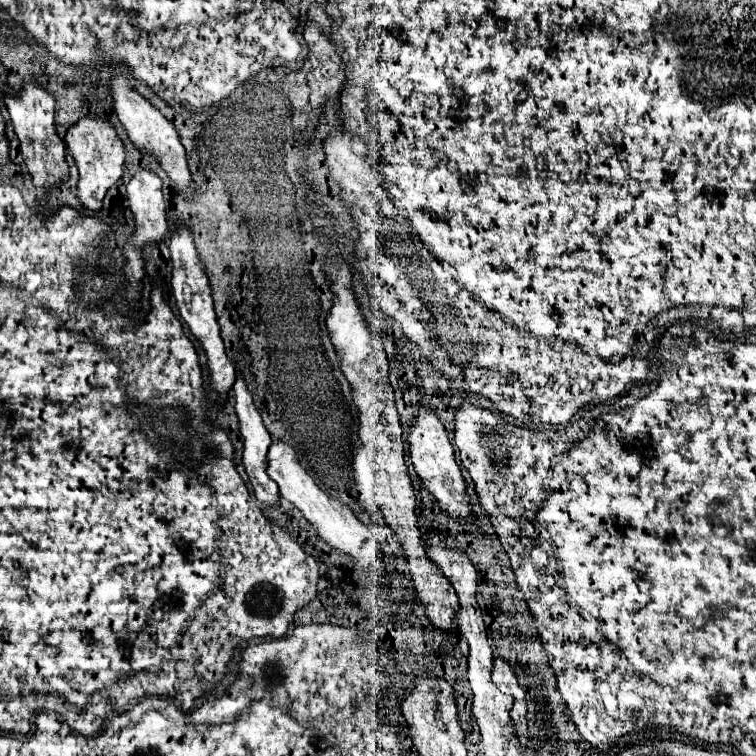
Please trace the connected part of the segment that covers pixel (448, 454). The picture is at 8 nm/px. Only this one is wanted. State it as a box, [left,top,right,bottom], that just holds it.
[409,408,473,520]

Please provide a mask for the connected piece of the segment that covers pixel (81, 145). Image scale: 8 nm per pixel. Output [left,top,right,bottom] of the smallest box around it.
[65,118,125,212]

